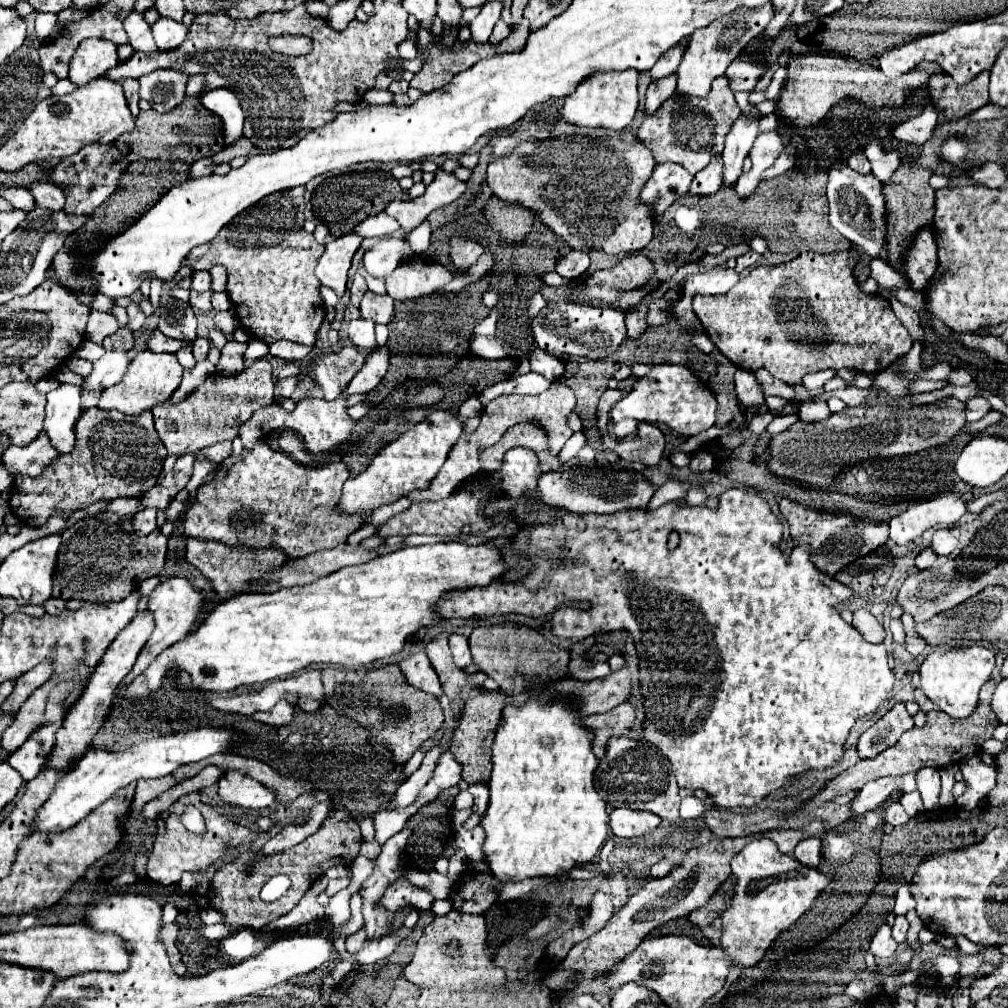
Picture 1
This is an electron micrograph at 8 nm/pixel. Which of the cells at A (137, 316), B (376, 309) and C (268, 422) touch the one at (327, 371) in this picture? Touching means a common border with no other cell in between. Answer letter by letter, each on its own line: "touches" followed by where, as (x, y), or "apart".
A: apart
B: apart
C: touches (333, 399)

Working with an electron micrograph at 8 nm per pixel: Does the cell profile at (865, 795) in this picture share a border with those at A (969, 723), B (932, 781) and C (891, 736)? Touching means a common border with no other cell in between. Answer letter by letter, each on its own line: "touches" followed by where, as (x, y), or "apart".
A: touches (884, 776)
B: touches (915, 781)
C: apart

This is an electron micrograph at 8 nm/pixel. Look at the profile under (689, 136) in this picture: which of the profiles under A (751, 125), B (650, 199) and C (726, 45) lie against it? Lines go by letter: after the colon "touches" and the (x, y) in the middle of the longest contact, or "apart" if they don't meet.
A: touches (727, 134)
B: touches (678, 165)
C: touches (700, 96)

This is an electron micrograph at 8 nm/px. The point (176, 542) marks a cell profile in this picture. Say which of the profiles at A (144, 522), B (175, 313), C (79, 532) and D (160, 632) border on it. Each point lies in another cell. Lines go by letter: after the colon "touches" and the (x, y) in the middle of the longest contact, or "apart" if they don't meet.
A: apart
B: apart
C: touches (165, 557)
D: touches (187, 580)

